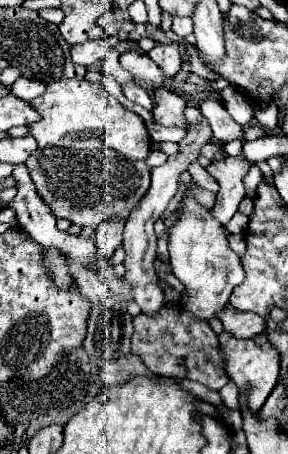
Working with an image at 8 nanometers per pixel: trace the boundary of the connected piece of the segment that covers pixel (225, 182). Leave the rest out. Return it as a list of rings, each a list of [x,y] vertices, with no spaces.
[[[242,155],[226,157],[226,159],[222,159],[218,163],[210,163],[206,167],[206,171],[220,185],[220,191],[216,193],[216,205],[212,211],[214,211],[214,217],[220,219],[222,225],[226,225],[232,219],[232,215],[238,211],[240,201],[246,195],[244,177],[250,167],[252,167],[252,163],[248,159],[244,159]]]

